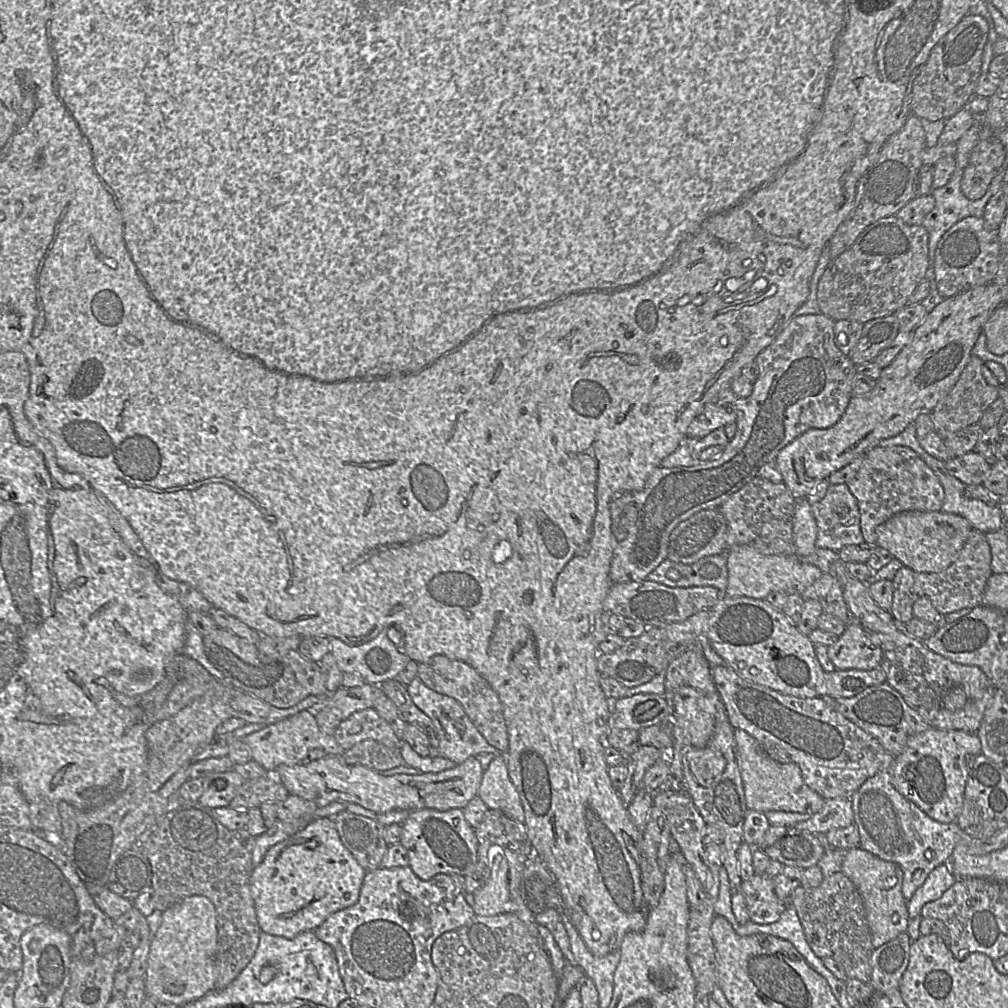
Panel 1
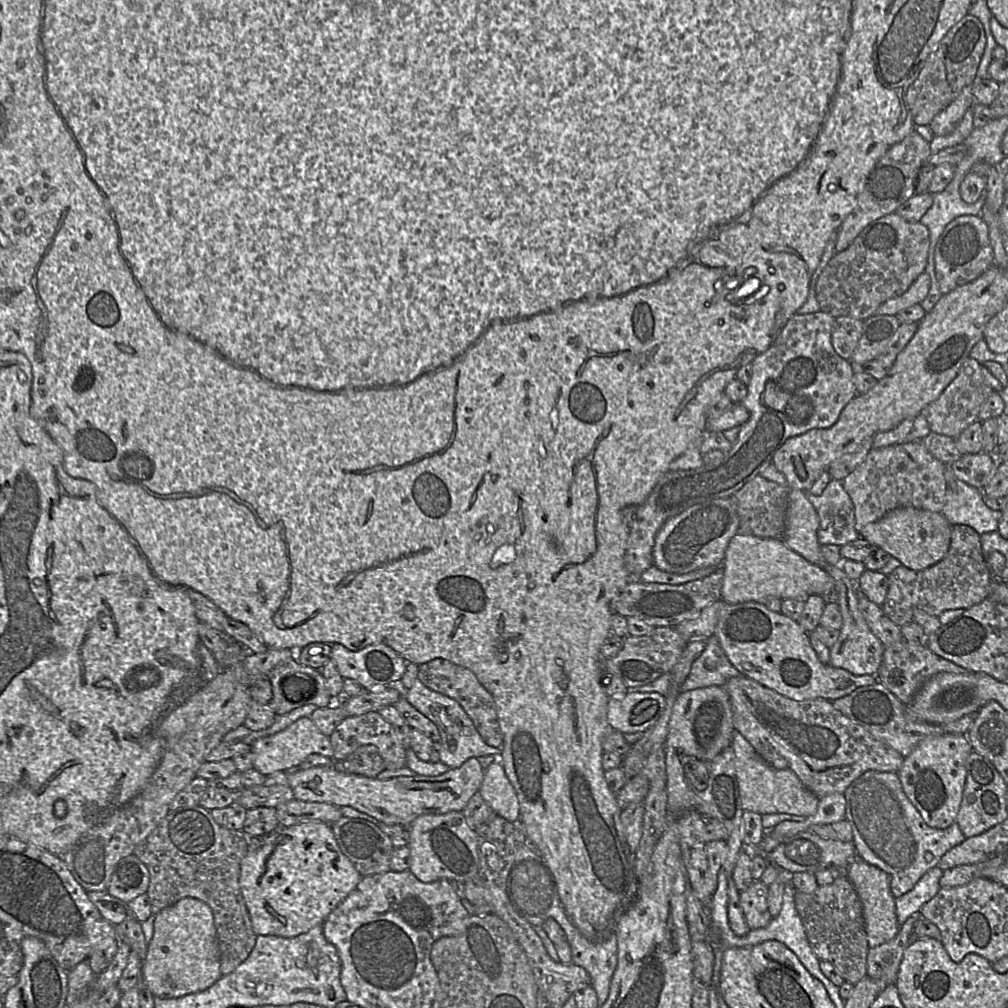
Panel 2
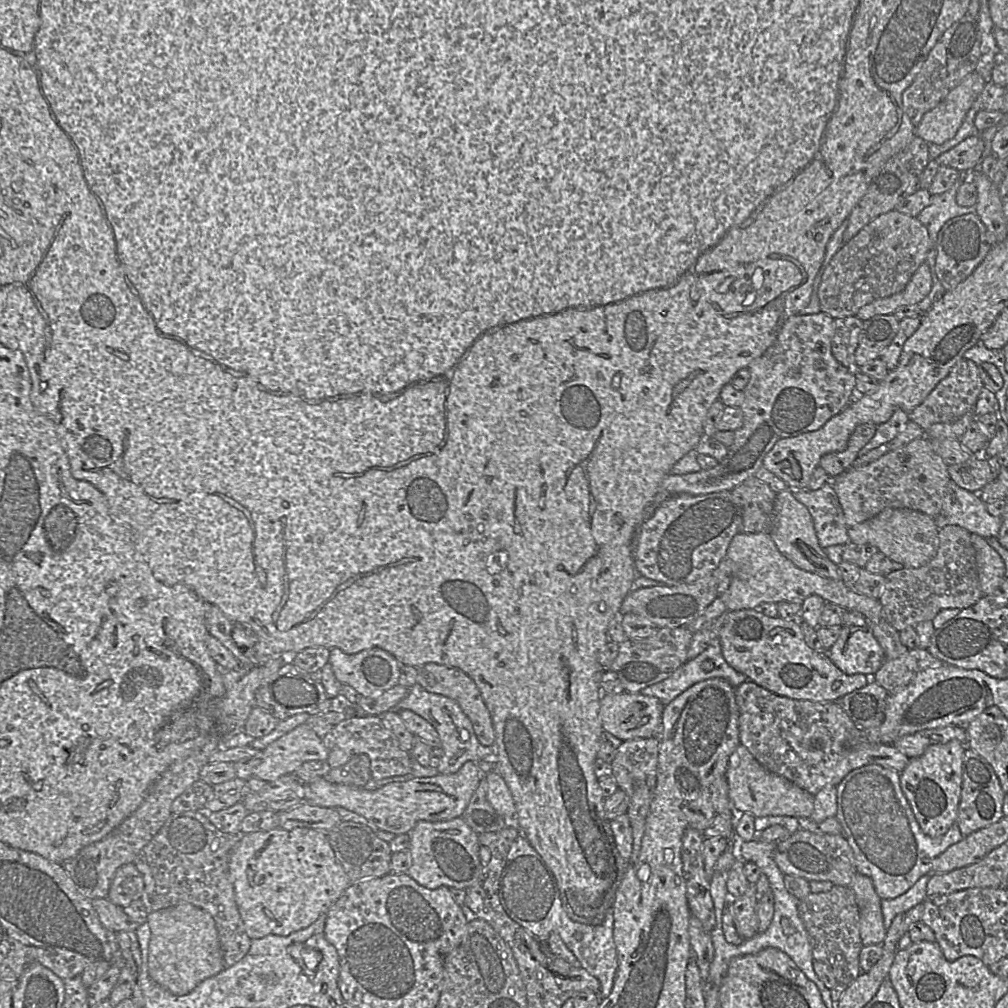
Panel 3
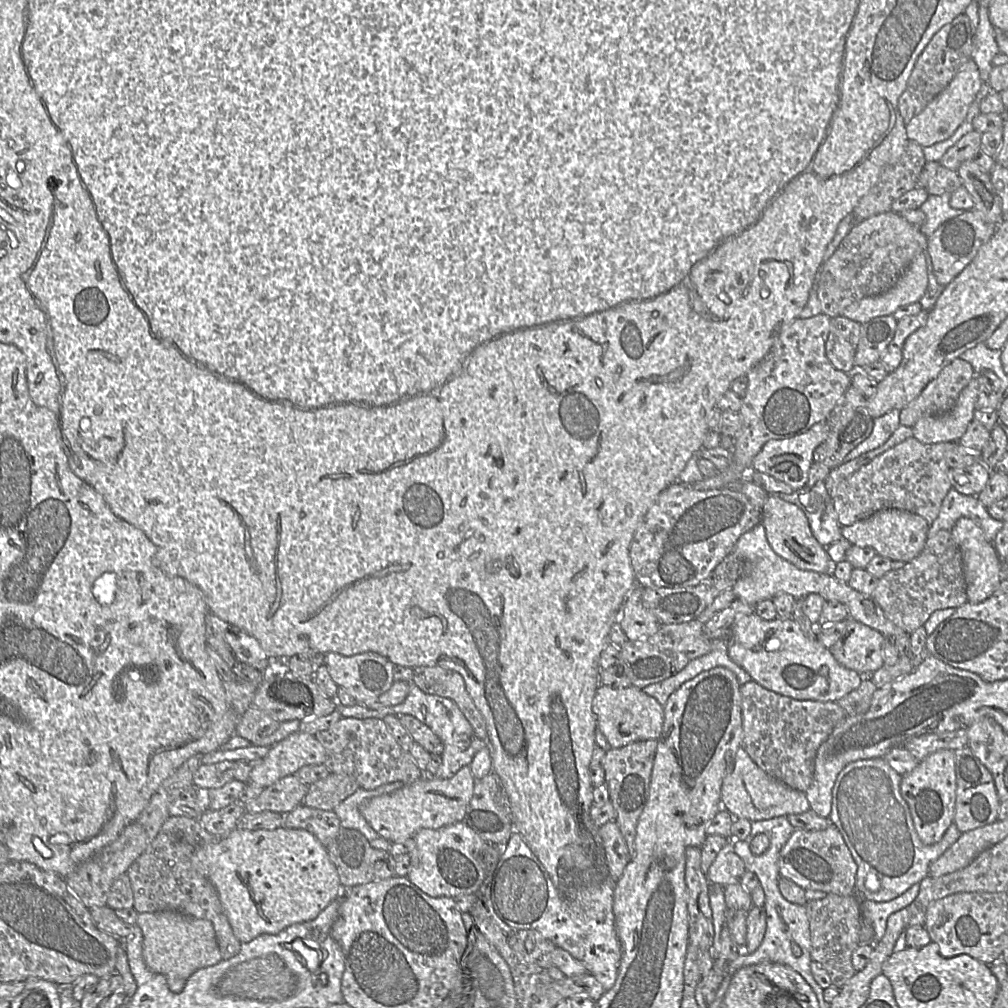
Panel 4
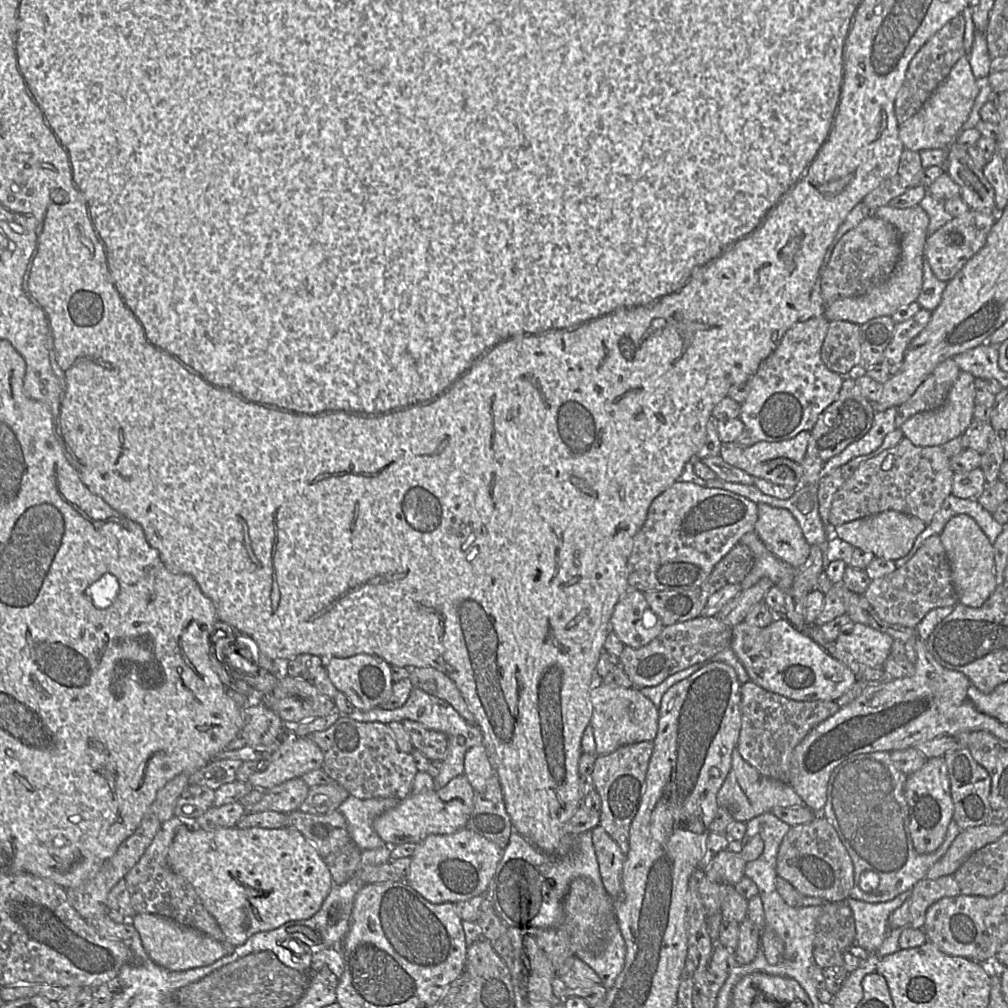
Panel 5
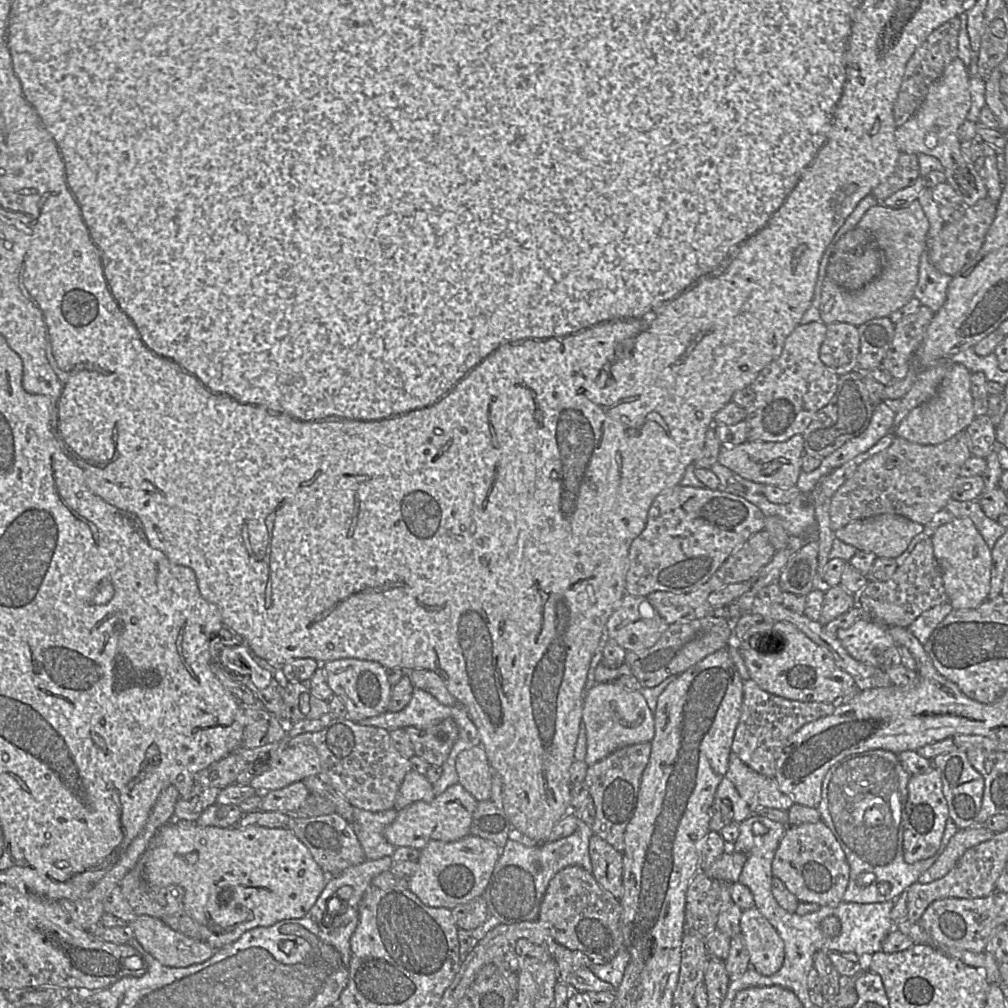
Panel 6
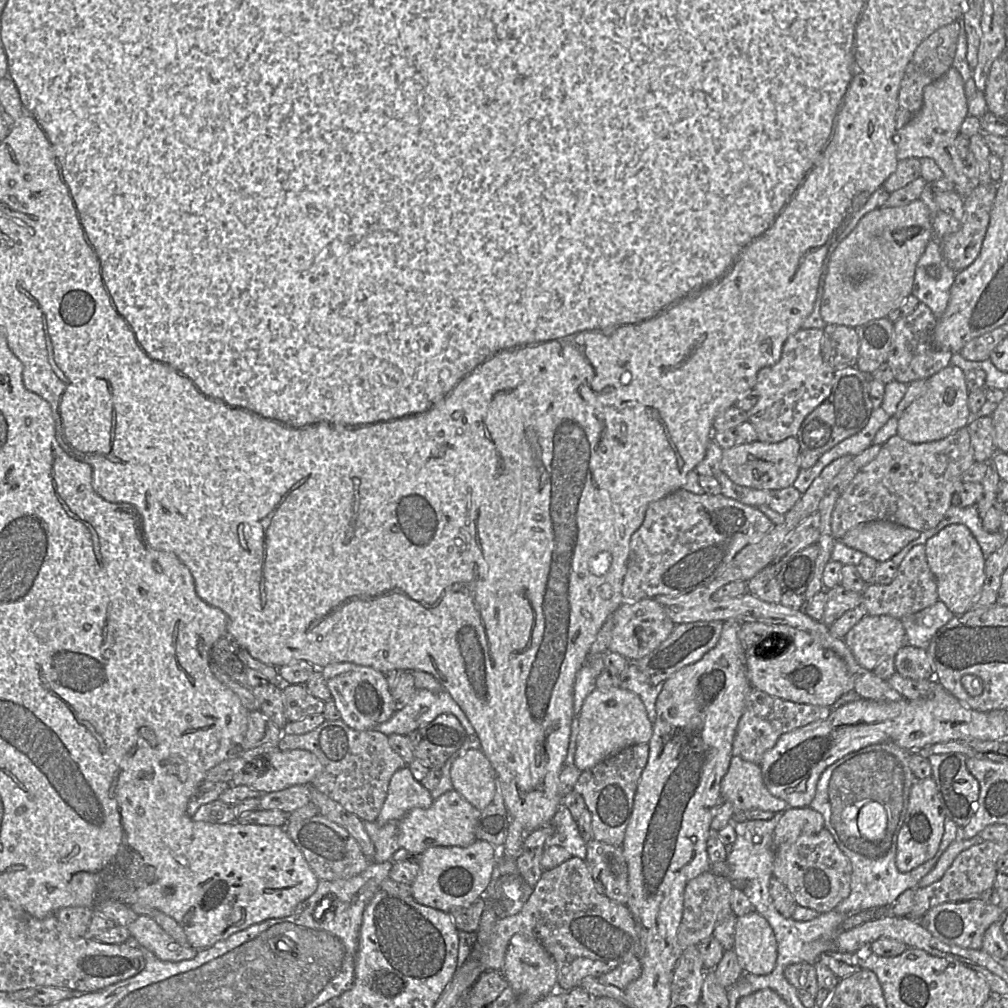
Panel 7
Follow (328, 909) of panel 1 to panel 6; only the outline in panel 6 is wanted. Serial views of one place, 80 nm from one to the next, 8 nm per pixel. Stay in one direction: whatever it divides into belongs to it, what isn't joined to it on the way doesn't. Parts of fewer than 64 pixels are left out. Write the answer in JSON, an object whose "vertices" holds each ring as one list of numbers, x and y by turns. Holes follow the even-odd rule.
{"vertices":[[170,820,158,829,148,849,142,854,136,865,141,865,141,872,146,882,152,888,164,888,177,885,184,890,184,909,198,924,198,940,207,943,215,950,235,942,241,935,255,927,267,927,285,919,302,918,312,908,318,896,325,887,328,875,321,869,312,857,309,849,287,827,268,828,260,825,237,825,231,827,200,826,196,821]]}

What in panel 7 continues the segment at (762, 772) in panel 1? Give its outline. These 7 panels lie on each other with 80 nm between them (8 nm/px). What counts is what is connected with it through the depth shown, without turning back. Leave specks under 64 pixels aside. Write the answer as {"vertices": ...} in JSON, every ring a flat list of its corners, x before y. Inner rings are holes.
{"vertices":[[735,755,732,756,729,768,721,780,720,795,721,799,732,803,735,812,760,809,781,814,788,808,784,800,773,796,766,788,759,764,751,763]]}

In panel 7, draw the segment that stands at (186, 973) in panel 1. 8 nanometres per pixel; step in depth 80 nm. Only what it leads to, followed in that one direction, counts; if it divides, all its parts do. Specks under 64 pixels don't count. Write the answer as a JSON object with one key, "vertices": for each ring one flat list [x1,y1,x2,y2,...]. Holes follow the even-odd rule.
{"vertices":[[139,915,127,927,132,937,163,961,189,960,196,956,198,950,201,950,188,944,179,944,147,915]]}

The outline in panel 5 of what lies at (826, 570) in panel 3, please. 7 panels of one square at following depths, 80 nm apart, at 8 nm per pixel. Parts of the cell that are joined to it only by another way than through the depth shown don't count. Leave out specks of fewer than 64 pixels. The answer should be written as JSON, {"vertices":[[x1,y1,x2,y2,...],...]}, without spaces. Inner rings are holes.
{"vertices":[[759,503,755,532,766,548,793,568,808,558,810,545,790,511]]}

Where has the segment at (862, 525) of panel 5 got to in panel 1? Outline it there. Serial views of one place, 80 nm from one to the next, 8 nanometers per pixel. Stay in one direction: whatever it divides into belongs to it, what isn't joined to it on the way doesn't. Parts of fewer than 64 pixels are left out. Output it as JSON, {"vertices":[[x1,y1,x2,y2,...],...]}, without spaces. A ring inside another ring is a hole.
{"vertices":[[905,511,876,527,876,544,889,551,896,559,916,572,939,573,958,557,972,527,957,514,940,511]]}

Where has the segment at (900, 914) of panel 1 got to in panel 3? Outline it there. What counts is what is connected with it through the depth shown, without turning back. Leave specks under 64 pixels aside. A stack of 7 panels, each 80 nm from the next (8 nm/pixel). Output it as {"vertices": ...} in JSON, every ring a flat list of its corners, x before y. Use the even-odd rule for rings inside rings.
{"vertices":[[855,873,851,883,860,911,860,936,864,945,883,944,887,929,877,894,870,877]]}

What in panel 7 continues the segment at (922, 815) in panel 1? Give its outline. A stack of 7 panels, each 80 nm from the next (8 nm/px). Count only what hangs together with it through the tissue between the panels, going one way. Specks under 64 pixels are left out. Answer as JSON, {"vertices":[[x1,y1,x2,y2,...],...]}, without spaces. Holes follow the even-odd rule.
{"vertices":[[891,741,866,746,849,753,830,765,821,774,815,797,809,807,823,816,824,828,833,835,839,849,852,864,850,894,833,910,842,914,856,914,873,909,885,909,905,890,918,887,920,880,935,866,943,852,958,838,959,826,950,818,944,821,944,834,936,854,917,868,902,873,896,866,897,834,906,817,910,790,916,777,909,766,910,752]]}

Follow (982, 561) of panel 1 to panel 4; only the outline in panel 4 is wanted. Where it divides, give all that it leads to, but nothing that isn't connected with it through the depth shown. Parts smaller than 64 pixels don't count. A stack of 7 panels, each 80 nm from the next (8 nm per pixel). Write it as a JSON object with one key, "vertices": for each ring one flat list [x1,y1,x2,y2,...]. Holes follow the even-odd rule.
{"vertices":[[940,530,934,536,927,538,922,551,913,560,905,563,899,569,892,569,878,579,877,586,871,594,879,604,884,615,907,634,923,626,930,615,939,609,957,609,968,602,964,566,959,547,951,536,950,530]]}

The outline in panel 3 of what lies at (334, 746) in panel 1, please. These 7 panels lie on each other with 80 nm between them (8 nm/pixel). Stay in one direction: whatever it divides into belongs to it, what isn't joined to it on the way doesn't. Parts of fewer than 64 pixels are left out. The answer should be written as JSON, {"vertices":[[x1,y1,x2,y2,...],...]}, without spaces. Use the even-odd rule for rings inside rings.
{"vertices":[[303,723,269,744,261,753,261,762,254,769,253,776,271,782,283,775,291,775,307,761,327,761,328,751,318,736,306,723]]}

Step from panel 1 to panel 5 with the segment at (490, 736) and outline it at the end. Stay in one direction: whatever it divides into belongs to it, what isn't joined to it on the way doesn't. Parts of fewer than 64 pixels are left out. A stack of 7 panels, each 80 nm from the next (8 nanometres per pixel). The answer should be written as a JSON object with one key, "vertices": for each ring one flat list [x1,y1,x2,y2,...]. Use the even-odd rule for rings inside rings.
{"vertices":[[432,667,410,668,409,679,415,688,449,703,468,723,475,724,463,696,455,683,444,673]]}

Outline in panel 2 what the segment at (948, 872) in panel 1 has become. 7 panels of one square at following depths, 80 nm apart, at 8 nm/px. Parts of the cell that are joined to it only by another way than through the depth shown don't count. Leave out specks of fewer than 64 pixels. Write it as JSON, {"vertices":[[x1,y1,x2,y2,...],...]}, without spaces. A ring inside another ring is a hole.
{"vertices":[[937,866,930,869,909,892,896,898,896,914,900,925,910,916,920,914,922,906,938,893,943,873,944,870]]}

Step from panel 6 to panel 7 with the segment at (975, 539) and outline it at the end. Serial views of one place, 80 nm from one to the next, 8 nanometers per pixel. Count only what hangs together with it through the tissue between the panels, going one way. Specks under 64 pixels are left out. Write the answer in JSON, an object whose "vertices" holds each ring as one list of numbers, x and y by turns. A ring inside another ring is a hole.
{"vertices":[[950,524,930,537,924,545,927,563,937,581,939,601,954,615,971,610,980,596,985,581,986,562,971,531,963,524]]}

